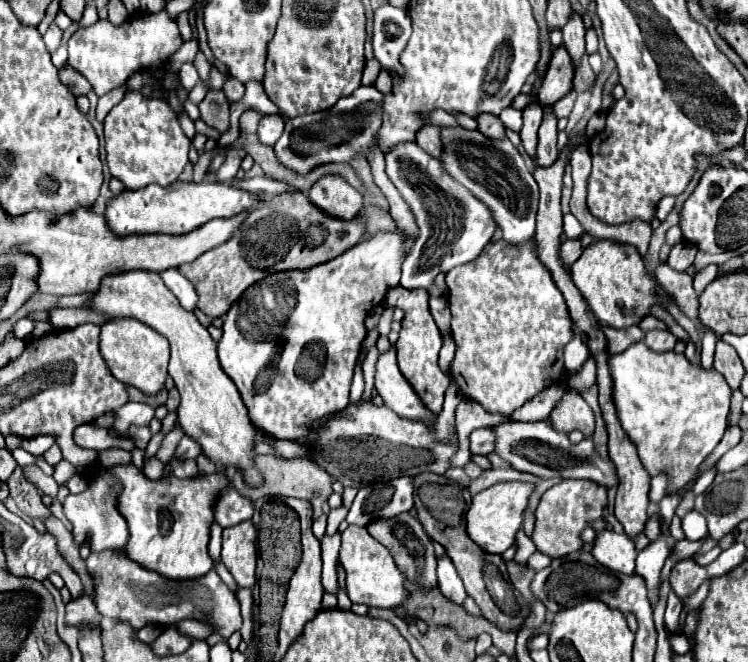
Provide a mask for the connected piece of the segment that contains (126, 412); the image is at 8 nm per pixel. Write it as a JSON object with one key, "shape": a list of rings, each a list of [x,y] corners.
{"shape":[[[126,403],[116,411],[116,421],[112,431],[120,437],[130,437],[130,427],[148,427],[154,419],[154,409],[146,403]]]}

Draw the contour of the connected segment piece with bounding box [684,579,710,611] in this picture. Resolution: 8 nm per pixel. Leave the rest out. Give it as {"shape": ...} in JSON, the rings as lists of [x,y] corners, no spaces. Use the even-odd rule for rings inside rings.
{"shape":[[[706,579],[706,581],[704,581],[700,587],[698,587],[698,591],[696,591],[694,595],[690,595],[690,597],[684,601],[684,605],[686,605],[690,611],[698,609],[698,607],[704,603],[704,599],[706,599],[708,589],[710,589],[710,579]]]}

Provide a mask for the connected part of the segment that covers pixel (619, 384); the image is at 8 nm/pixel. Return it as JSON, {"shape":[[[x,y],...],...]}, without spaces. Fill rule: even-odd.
{"shape":[[[634,343],[620,355],[610,357],[610,373],[614,379],[614,403],[618,409],[620,423],[628,433],[630,441],[638,449],[638,457],[650,477],[664,473],[668,477],[666,495],[674,495],[690,485],[696,479],[700,465],[708,459],[714,447],[720,443],[728,427],[728,411],[732,389],[726,379],[716,369],[702,369],[692,365],[684,355],[654,353],[646,349],[644,343]]]}

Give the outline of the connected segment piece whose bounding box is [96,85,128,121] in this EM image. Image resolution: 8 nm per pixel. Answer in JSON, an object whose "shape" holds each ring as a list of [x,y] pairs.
{"shape":[[[122,85],[120,89],[112,89],[112,91],[106,93],[104,97],[100,97],[98,107],[96,107],[96,119],[98,119],[98,121],[104,121],[104,117],[108,115],[108,111],[110,111],[114,105],[118,105],[118,103],[122,101],[122,97],[124,97],[126,91],[128,91],[126,85]]]}

